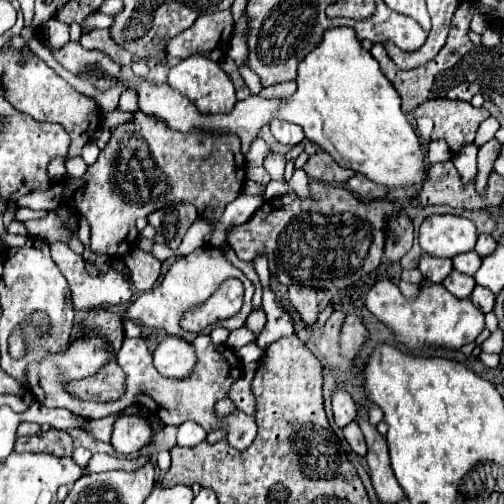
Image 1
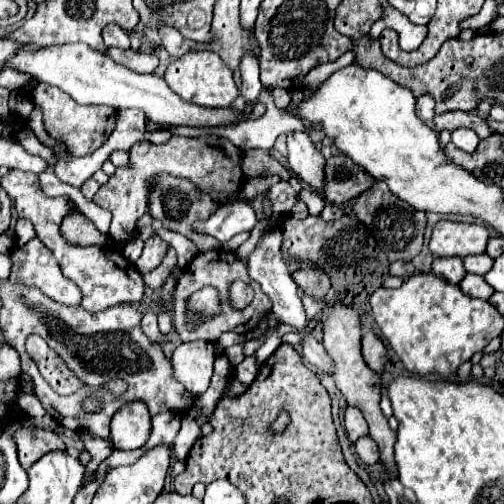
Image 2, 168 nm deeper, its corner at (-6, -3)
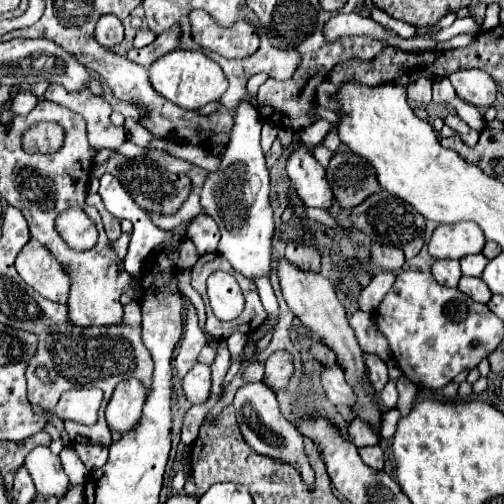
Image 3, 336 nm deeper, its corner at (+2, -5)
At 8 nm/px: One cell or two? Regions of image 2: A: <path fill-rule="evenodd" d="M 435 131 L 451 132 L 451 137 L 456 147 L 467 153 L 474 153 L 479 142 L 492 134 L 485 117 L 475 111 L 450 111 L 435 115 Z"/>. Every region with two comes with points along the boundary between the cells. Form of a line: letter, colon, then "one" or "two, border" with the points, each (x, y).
A: two, border (451, 132), (459, 128), (469, 128), (480, 140)

